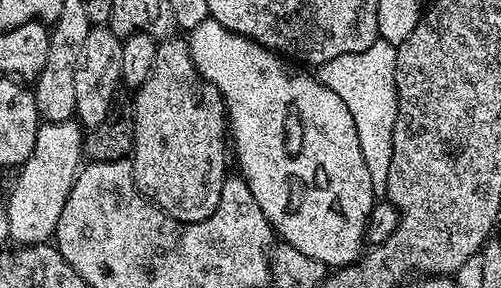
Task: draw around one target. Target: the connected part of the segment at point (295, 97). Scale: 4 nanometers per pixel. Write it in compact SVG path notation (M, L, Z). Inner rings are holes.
M211 17L194 30L188 31L187 41L197 75L201 77L201 81L210 82L221 93L221 99L225 101L227 130L231 135L232 153L233 150L237 153L237 166L241 169L238 170L240 177L244 178L247 188L251 188L251 196L255 196L259 208L263 208L263 216L267 216L267 220L273 225L274 235L280 241L291 244L291 248L299 248L299 252L311 256L311 260L319 260L327 268L352 266L361 257L363 247L366 245L365 225L375 201L375 191L371 184L371 172L367 172L367 160L363 160L363 148L359 148L359 132L355 132L355 120L351 120L351 112L347 112L347 104L343 104L343 100L339 100L339 96L335 96L331 88L318 82L312 73L304 74L303 71L296 70L301 68L294 65L292 61L273 53L272 50L266 50L264 46L251 41L250 38L244 38L242 34L223 28L223 24L219 24Z

